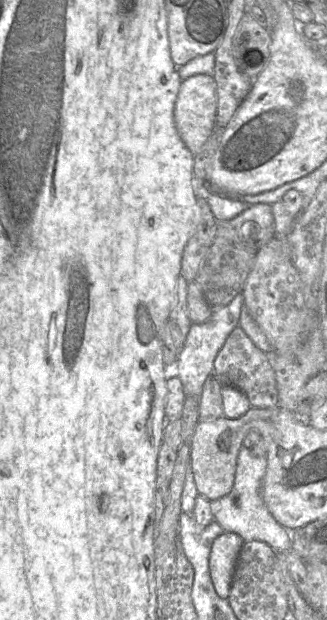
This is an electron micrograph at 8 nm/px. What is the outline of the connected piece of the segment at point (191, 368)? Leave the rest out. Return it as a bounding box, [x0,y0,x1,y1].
[177,293,244,398]

